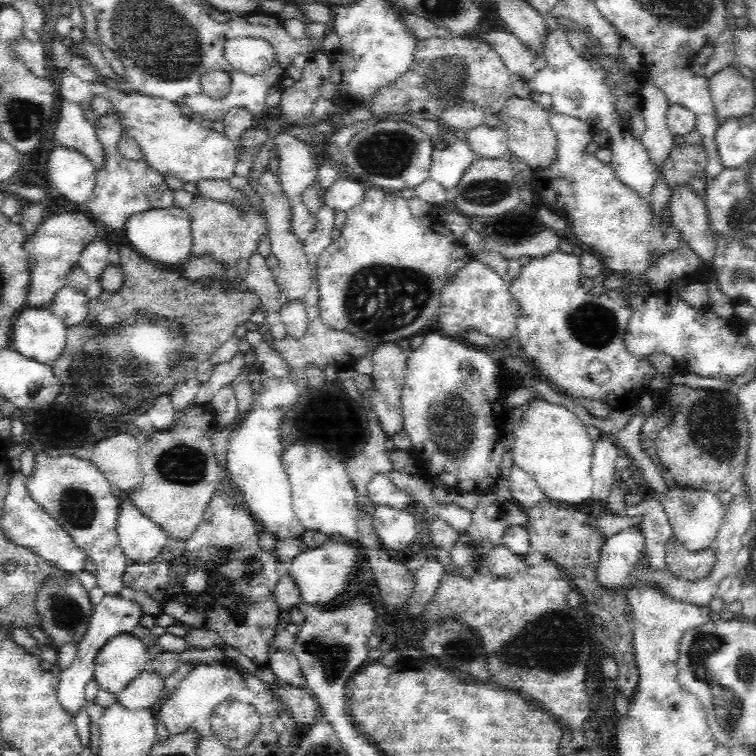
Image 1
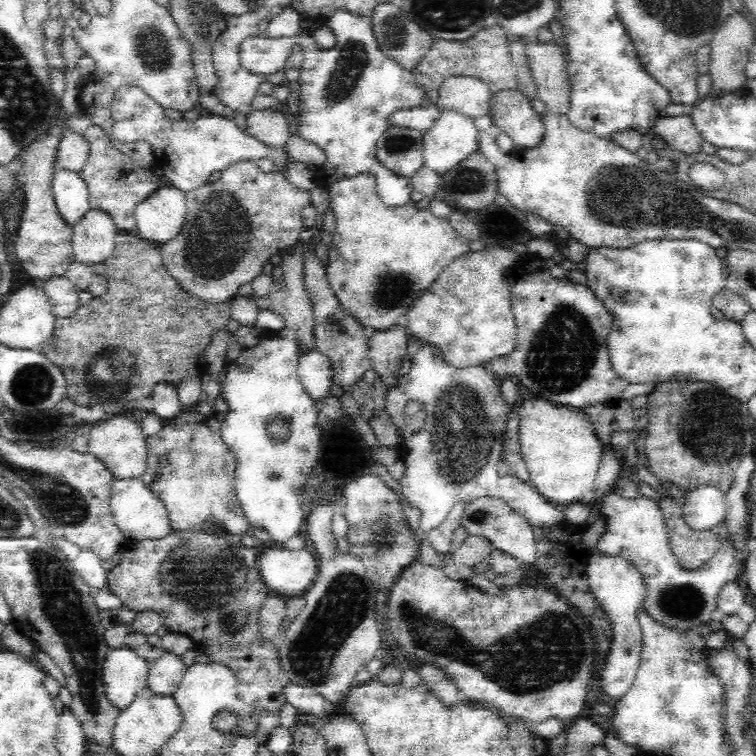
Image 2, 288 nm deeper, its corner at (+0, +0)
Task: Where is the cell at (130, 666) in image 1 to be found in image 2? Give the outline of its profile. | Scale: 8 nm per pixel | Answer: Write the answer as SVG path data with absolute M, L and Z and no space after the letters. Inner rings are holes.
M128 646L108 650L102 666L102 682L110 704L120 712L128 708L140 690L146 690L150 666L150 662L140 658Z

